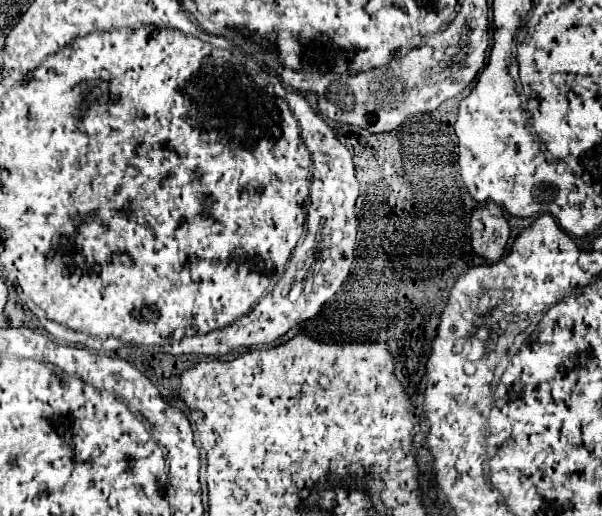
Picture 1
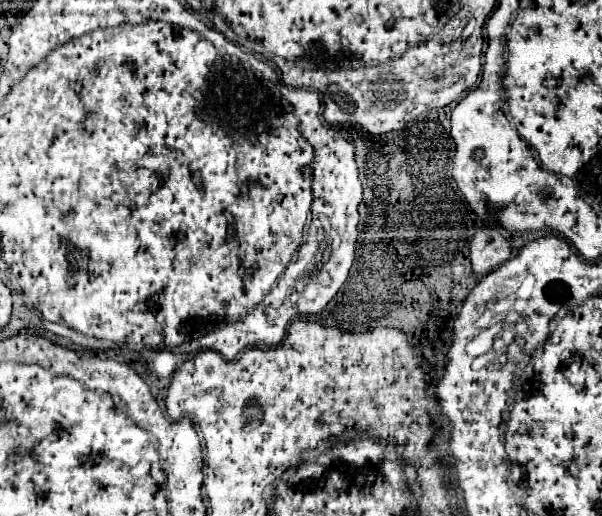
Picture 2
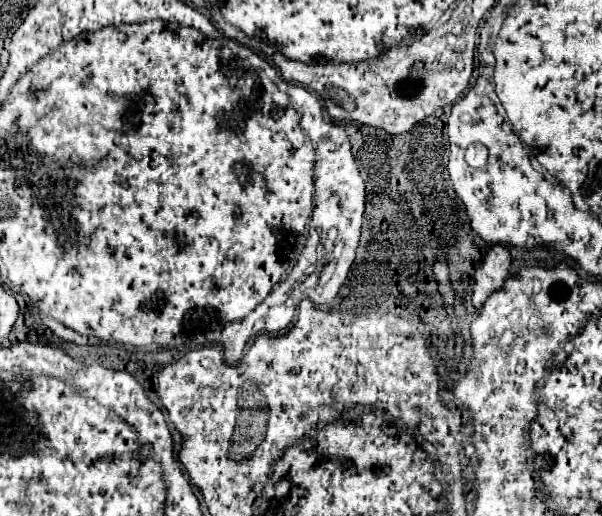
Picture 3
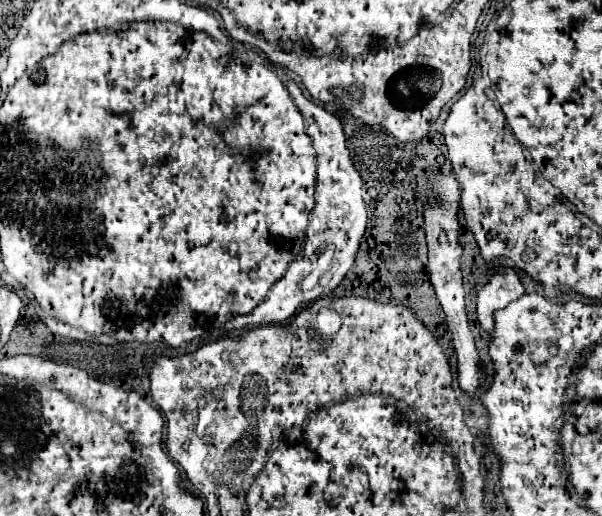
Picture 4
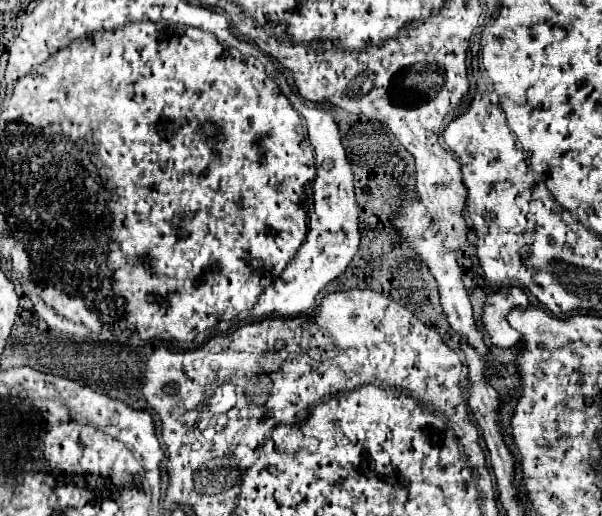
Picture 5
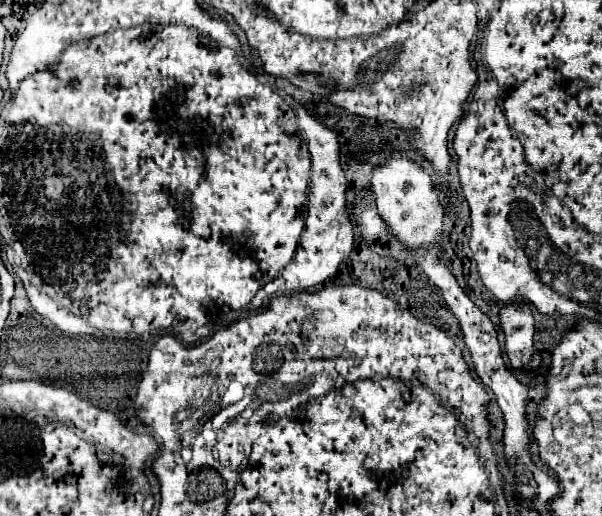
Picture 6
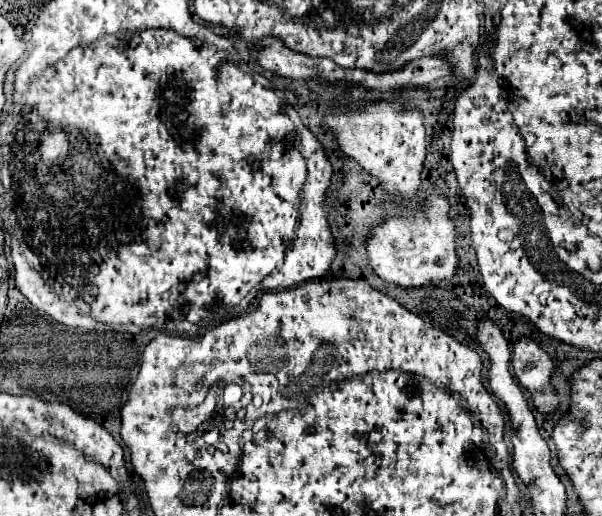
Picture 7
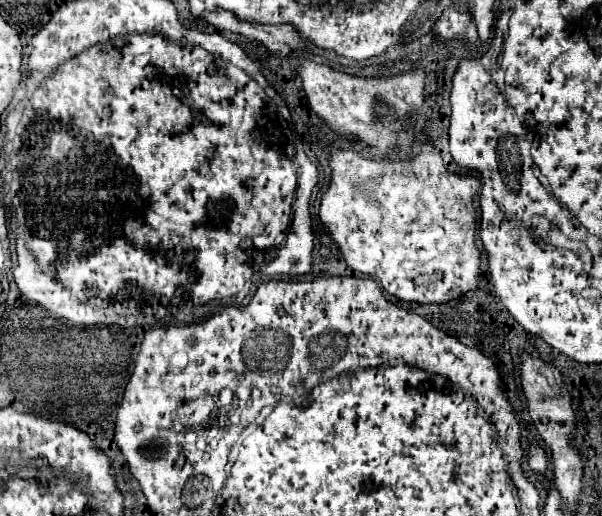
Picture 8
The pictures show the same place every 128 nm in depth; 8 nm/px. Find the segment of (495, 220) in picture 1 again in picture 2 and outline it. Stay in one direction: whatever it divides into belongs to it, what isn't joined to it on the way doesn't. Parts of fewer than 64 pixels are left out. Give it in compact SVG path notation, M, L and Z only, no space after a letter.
M478 228L472 244L470 244L470 260L472 260L472 272L482 280L490 272L494 272L498 266L502 266L506 260L510 260L510 242L502 238L498 228Z

